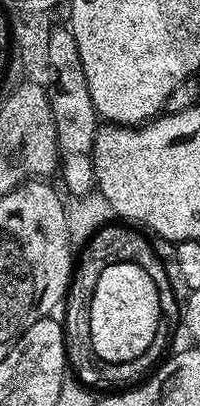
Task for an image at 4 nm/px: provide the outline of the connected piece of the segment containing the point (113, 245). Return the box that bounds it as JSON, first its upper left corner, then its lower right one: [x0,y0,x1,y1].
[61,224,179,388]

